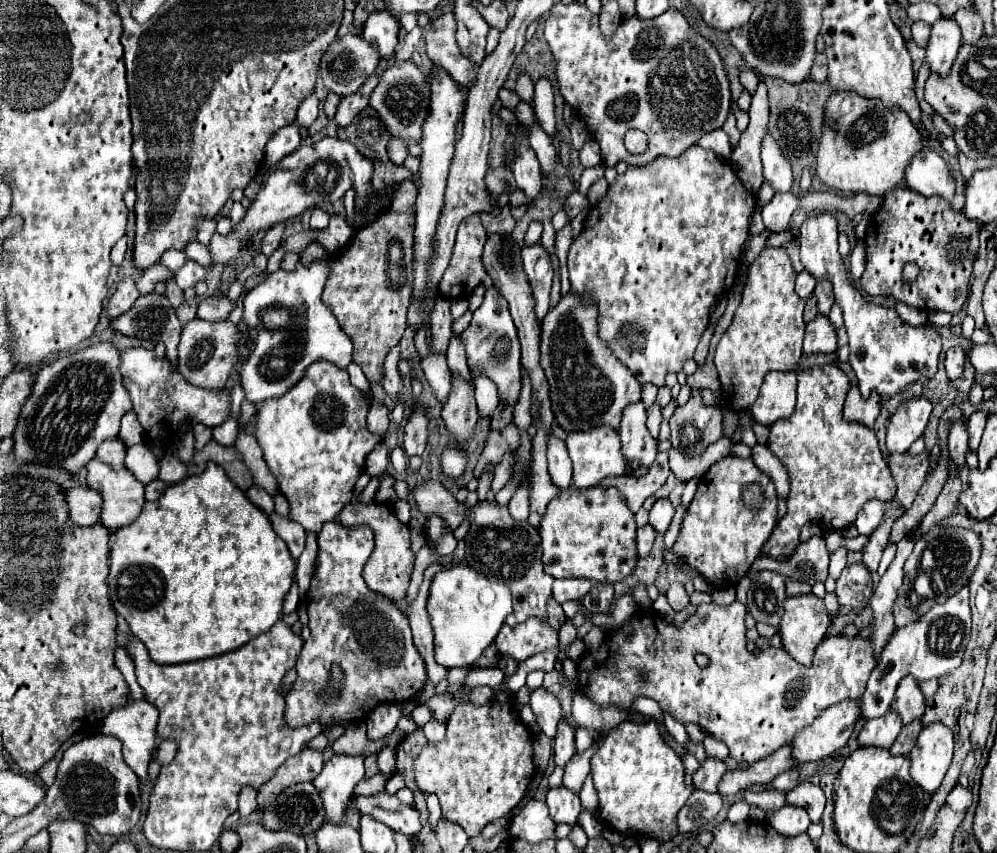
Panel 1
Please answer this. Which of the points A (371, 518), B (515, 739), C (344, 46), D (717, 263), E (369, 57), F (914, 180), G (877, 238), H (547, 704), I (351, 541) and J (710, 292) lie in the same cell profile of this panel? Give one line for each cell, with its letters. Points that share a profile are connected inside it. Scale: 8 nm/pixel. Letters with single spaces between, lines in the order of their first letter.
A
B
C E
D J
F
G
H
I

